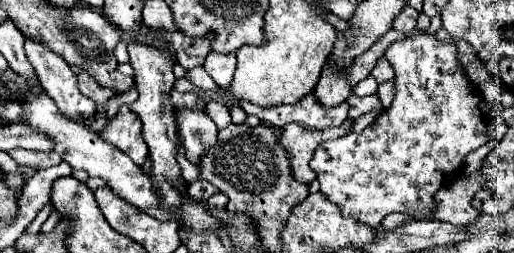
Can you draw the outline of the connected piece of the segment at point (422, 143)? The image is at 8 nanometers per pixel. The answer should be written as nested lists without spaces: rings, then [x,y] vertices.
[[[420,32],[392,42],[384,52],[384,58],[396,72],[396,96],[392,106],[364,132],[352,132],[336,140],[322,142],[310,160],[310,168],[316,172],[316,180],[320,182],[320,192],[342,210],[344,218],[356,218],[368,228],[378,228],[380,222],[392,212],[408,214],[414,220],[432,220],[436,210],[434,194],[438,188],[448,176],[460,170],[470,152],[488,142],[486,124],[478,108],[482,98],[460,66],[458,52],[452,42],[442,42],[434,34]]]

